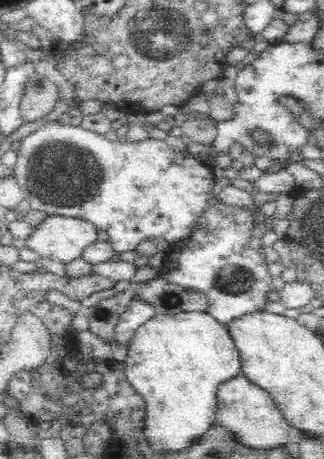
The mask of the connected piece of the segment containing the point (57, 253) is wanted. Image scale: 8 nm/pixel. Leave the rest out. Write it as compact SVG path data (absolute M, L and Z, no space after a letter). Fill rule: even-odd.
M48 215L35 228L35 233L30 235L26 246L41 258L70 264L81 258L86 247L97 243L98 233L99 230L96 229L96 226L79 218Z

